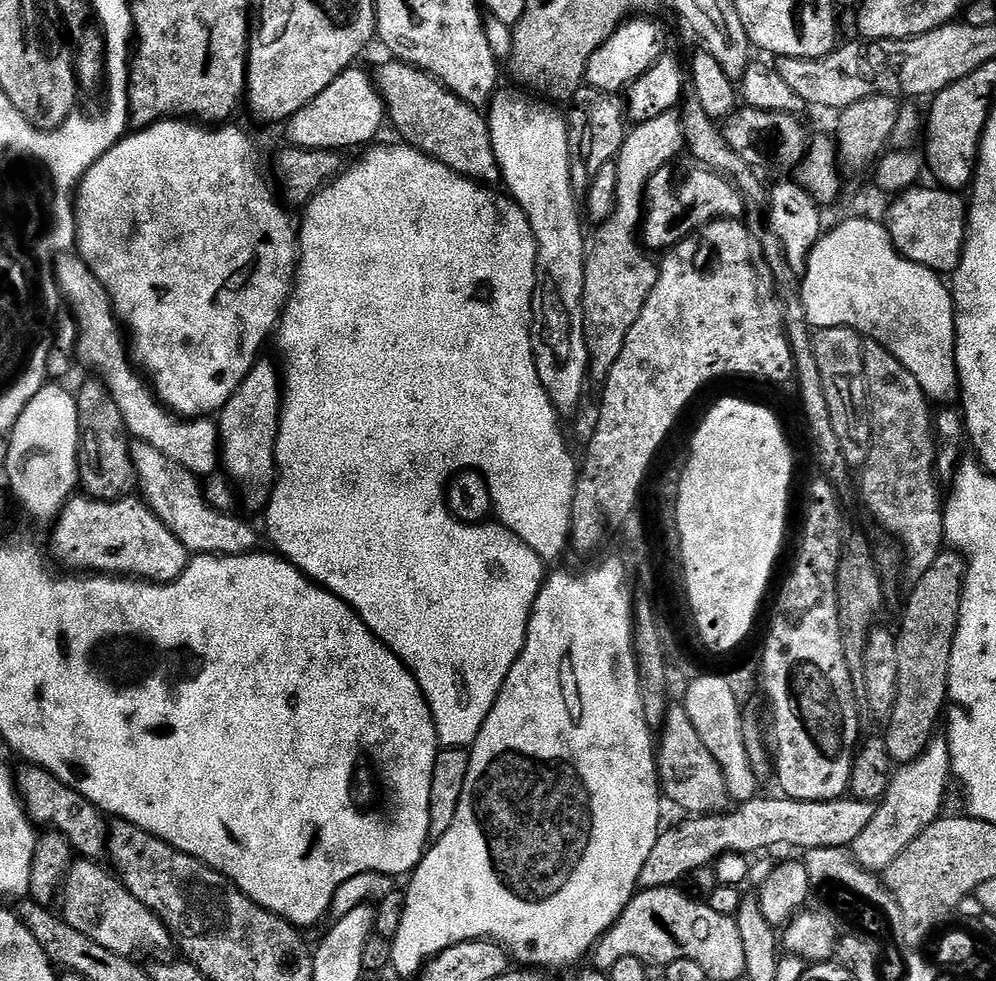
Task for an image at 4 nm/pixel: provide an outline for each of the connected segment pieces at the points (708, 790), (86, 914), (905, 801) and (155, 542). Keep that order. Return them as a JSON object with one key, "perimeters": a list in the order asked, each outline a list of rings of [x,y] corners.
{"perimeters":[[[[684,722],[681,728],[672,728],[664,741],[659,741],[656,753],[656,766],[662,785],[662,792],[693,817],[723,814],[729,811],[729,781],[724,775],[716,755],[702,742],[691,723]]],[[[80,858],[68,869],[67,877],[62,885],[64,921],[70,926],[74,926],[74,930],[78,930],[78,934],[86,934],[86,938],[98,942],[98,946],[106,946],[106,950],[114,950],[114,954],[119,956],[136,958],[139,957],[139,952],[164,952],[168,947],[171,949],[174,941],[165,924],[145,904],[138,902],[138,898],[134,898],[134,894],[130,894],[130,890],[126,890],[124,883],[107,867],[104,869],[102,865],[103,863],[94,860]]],[[[936,738],[929,739],[925,745],[923,752],[909,764],[897,767],[895,770],[896,777],[891,777],[888,785],[888,793],[879,801],[876,813],[872,816],[872,821],[865,823],[861,827],[860,833],[850,845],[850,855],[857,864],[868,869],[869,872],[879,873],[881,870],[888,868],[890,862],[894,860],[902,852],[906,846],[910,846],[910,842],[914,840],[922,832],[935,822],[941,819],[942,811],[940,807],[944,804],[944,794],[947,792],[948,780],[950,781],[950,769],[952,759],[948,753],[947,739]]],[[[83,494],[73,495],[55,517],[55,524],[52,552],[58,563],[68,567],[65,569],[80,574],[143,578],[157,585],[177,580],[188,569],[188,548],[135,495],[129,494],[123,500],[93,500]]]]}

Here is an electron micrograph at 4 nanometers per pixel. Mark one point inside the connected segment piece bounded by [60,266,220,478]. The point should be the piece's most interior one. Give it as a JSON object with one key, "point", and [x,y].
{"point":[192,443]}

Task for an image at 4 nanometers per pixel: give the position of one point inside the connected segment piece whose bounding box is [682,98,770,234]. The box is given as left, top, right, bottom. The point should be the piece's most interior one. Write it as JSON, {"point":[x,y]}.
{"point":[703,139]}

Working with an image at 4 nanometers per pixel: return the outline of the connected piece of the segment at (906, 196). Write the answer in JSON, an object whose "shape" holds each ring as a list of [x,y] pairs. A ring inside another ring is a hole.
{"shape":[[[917,186],[901,192],[888,208],[886,231],[893,248],[910,262],[930,268],[937,274],[956,271],[966,235],[966,200],[963,195],[939,187]]]}

